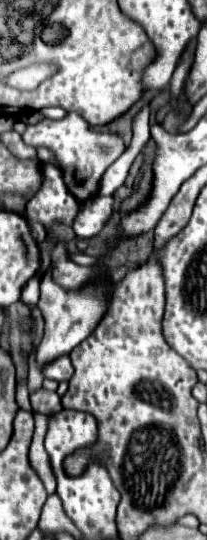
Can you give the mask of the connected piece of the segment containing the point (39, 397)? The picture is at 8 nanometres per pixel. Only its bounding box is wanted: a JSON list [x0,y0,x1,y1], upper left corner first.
[29,388,63,414]

